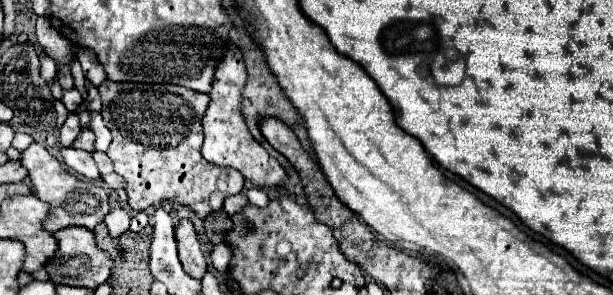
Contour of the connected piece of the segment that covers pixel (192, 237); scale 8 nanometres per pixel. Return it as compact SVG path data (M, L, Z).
M181 219L179 225L175 227L175 237L177 237L177 249L179 249L179 259L187 275L193 279L201 279L207 273L207 259L201 251L201 243L197 239L197 231L189 219Z

